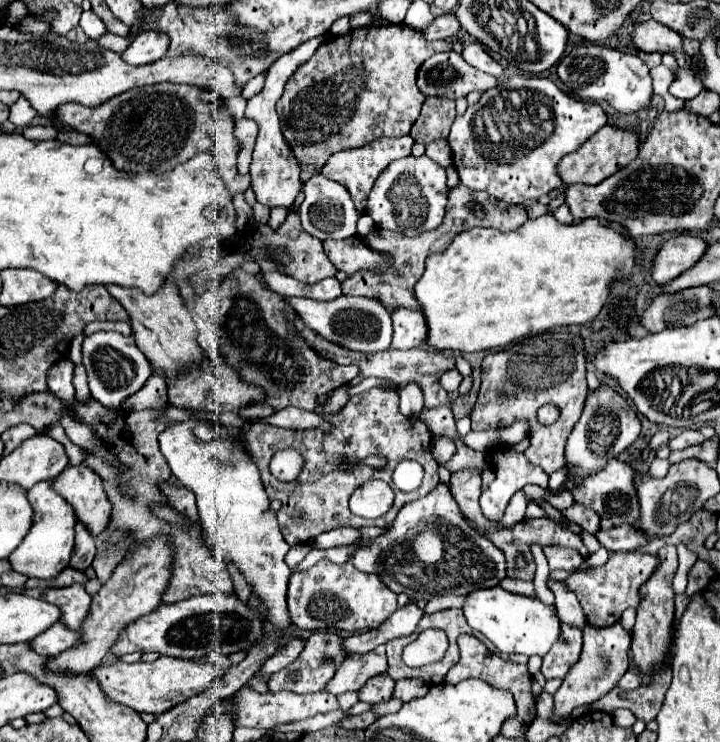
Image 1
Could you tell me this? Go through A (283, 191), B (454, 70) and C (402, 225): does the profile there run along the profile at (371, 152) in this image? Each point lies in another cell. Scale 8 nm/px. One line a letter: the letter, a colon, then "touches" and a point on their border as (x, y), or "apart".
A: apart
B: apart
C: touches (380, 175)

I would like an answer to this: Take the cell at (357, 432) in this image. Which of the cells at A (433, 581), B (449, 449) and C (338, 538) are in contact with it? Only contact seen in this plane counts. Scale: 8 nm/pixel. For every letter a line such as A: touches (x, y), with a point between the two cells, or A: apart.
A: touches (414, 500)
B: touches (432, 451)
C: touches (330, 530)

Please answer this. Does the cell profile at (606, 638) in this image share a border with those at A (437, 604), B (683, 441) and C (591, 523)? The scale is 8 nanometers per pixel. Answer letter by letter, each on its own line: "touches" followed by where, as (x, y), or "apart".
A: apart
B: apart
C: apart

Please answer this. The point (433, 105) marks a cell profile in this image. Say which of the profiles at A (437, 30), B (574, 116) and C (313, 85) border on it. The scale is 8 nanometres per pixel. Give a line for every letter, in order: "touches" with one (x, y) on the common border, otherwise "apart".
A: apart
B: touches (450, 126)
C: touches (418, 115)

